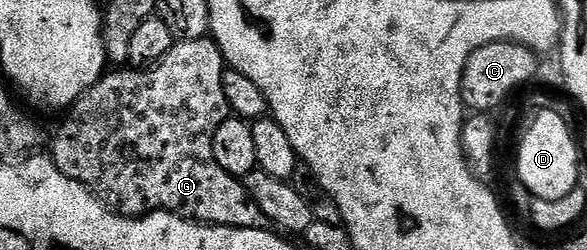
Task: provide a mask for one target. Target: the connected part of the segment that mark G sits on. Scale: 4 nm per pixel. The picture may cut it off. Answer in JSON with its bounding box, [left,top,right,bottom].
[49,36,269,229]

